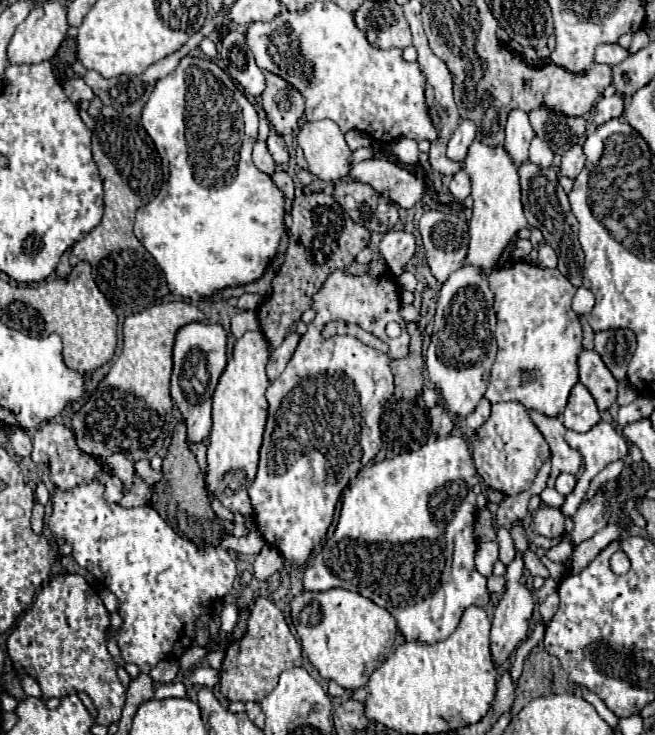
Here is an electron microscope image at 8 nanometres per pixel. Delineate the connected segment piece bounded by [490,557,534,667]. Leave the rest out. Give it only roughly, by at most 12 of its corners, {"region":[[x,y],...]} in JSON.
{"region":[[514,557],[492,617],[496,667],[528,633],[534,599],[520,583],[524,561]]}

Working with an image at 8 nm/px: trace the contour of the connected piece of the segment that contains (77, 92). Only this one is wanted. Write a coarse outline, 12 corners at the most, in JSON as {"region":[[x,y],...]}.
{"region":[[81,77],[67,80],[63,88],[68,99],[75,104],[91,101],[92,89]]}

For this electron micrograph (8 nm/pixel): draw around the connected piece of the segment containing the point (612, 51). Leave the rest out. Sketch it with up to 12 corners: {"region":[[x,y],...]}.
{"region":[[618,43],[600,45],[594,53],[596,63],[618,65],[628,51]]}

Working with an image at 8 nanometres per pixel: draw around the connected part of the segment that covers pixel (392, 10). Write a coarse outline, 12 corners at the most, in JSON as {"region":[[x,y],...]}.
{"region":[[364,1],[354,19],[374,47],[412,35],[398,3]]}

